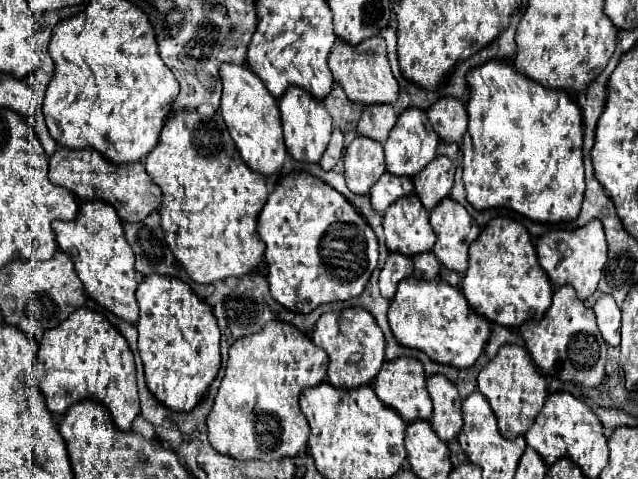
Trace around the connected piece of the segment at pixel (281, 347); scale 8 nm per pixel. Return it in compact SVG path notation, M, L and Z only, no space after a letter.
M271 322L261 332L235 340L229 348L225 378L207 416L207 432L211 446L221 454L239 460L269 462L287 456L297 456L307 446L309 438L309 424L299 408L299 394L303 388L321 384L327 376L327 366L327 352L323 352L323 348L319 346L313 346L313 342L301 330L285 322Z

